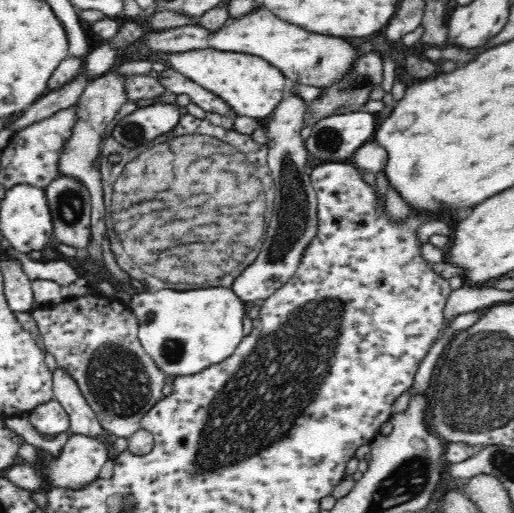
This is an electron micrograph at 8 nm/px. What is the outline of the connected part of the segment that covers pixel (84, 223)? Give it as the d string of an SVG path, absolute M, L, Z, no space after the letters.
M59 173L43 190L52 216L54 237L62 244L85 248L90 237L92 198L84 182Z

